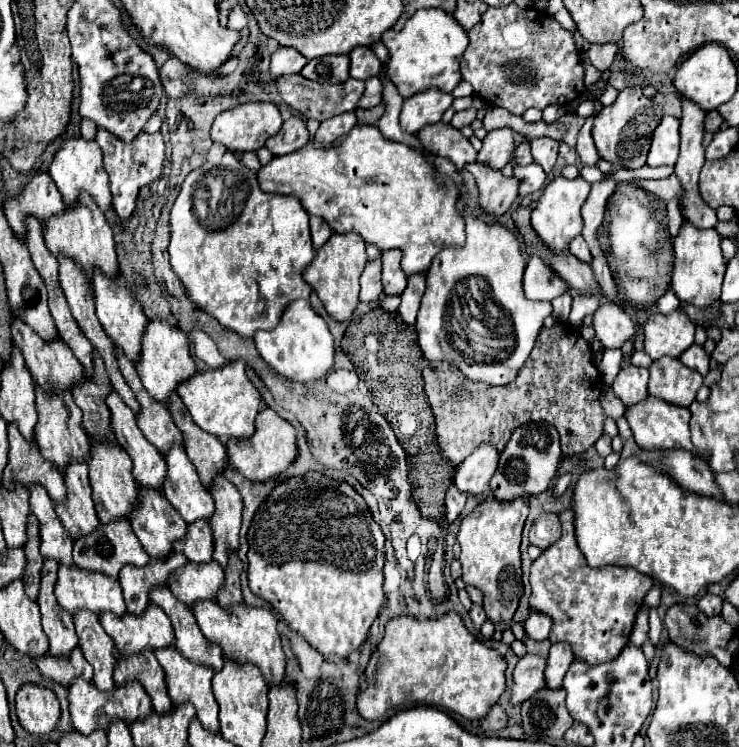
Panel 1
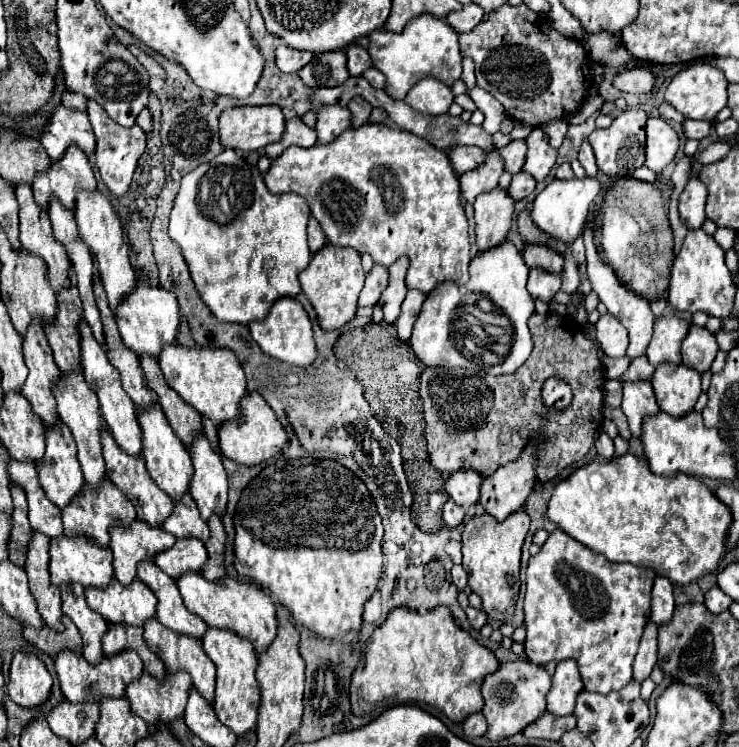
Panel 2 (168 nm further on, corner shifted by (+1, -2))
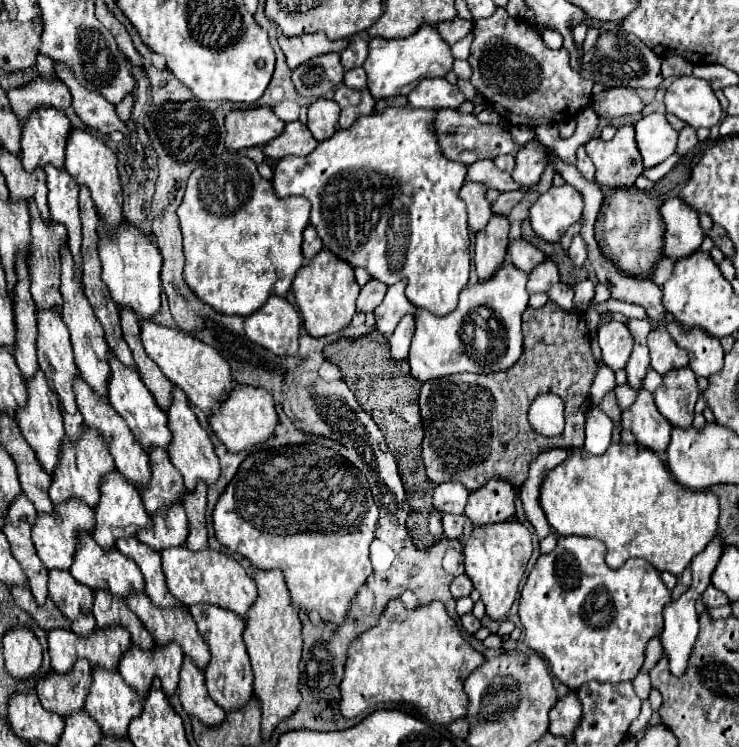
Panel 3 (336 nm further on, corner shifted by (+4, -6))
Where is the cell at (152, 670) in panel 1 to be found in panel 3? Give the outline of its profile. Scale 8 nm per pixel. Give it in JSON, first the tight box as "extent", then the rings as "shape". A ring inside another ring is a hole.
{"extent":[92,592,154,650],"shape":[[[96,592],[92,612],[94,612],[94,618],[96,618],[96,626],[100,630],[108,628],[108,626],[122,626],[130,632],[132,642],[138,648],[142,648],[142,650],[154,648],[152,636],[146,632],[146,628],[136,618],[136,614],[130,612],[126,602],[122,602],[120,598],[114,598],[112,594],[106,594],[106,592]]]}

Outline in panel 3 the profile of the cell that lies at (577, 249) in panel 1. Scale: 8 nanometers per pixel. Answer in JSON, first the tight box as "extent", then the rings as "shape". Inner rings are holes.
{"extent":[568,236,586,266],"shape":[[[576,236],[576,238],[572,240],[572,246],[570,246],[570,250],[568,250],[568,256],[572,258],[572,262],[574,262],[576,266],[582,266],[582,264],[584,264],[584,260],[586,260],[586,244],[584,244],[584,240],[582,240],[580,236]]]}

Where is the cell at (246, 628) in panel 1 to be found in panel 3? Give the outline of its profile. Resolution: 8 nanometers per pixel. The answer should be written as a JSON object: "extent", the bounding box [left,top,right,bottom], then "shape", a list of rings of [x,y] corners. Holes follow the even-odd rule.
{"extent":[162,546,258,618],"shape":[[[186,546],[168,548],[162,552],[162,568],[166,574],[168,590],[188,608],[194,604],[214,604],[246,618],[254,606],[254,600],[258,598],[254,578],[248,576],[248,570],[238,560],[214,552],[212,548],[204,552],[190,552]]]}

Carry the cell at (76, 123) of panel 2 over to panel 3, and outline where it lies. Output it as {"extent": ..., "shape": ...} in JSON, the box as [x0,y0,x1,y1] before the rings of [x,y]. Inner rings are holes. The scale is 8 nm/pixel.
{"extent":[8,78,72,126],"shape":[[[38,78],[22,90],[10,90],[8,98],[16,118],[20,120],[20,126],[24,126],[26,120],[30,120],[30,116],[42,108],[54,108],[60,112],[72,108],[70,90],[60,80]]]}

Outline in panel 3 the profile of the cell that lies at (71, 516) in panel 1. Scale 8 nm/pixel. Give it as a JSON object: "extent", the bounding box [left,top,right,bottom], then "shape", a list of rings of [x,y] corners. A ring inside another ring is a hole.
{"extent":[16,370,64,476],"shape":[[[42,370],[36,372],[36,376],[28,382],[28,404],[16,414],[16,420],[18,420],[18,426],[20,426],[22,436],[26,438],[28,446],[34,448],[40,466],[52,476],[58,466],[58,460],[62,456],[64,426],[62,426],[62,414],[60,414],[58,400],[54,396],[54,392],[50,390],[50,386],[46,384]]]}

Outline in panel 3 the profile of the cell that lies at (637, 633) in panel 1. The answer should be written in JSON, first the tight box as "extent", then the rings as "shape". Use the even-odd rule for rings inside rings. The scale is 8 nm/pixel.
{"extent":[632,670,650,700],"shape":[[[640,670],[638,672],[638,676],[632,680],[632,684],[634,684],[634,690],[636,690],[636,694],[642,698],[642,700],[646,700],[648,698],[648,692],[650,692],[650,678],[648,678],[648,672],[644,672],[644,670]]]}

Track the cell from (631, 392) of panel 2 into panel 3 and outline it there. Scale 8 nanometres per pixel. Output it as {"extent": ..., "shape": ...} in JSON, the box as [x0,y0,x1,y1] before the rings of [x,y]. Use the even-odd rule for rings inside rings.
{"extent":[622,390,670,452],"shape":[[[640,390],[636,402],[622,412],[622,428],[632,430],[636,442],[654,452],[664,452],[670,442],[670,422],[658,412],[648,390]]]}

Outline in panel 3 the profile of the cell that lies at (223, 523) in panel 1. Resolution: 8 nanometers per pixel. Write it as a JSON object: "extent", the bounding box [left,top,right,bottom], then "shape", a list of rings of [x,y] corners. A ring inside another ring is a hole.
{"extent":[168,388,220,492],"shape":[[[174,388],[174,402],[168,410],[168,424],[170,424],[170,432],[172,432],[172,444],[170,444],[168,454],[170,454],[172,464],[180,470],[186,488],[190,492],[194,492],[198,482],[206,482],[206,486],[216,484],[218,476],[220,476],[220,464],[218,464],[218,456],[214,452],[214,444],[212,444],[210,436],[206,434],[206,430],[198,424],[198,418],[192,412],[190,402],[180,388]]]}

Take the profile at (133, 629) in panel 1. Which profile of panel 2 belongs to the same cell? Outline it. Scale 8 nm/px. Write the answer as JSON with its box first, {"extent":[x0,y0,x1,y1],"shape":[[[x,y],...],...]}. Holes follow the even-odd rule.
{"extent":[85,578,155,626],"shape":[[[139,578],[133,584],[121,584],[111,580],[105,588],[85,588],[87,604],[99,612],[107,622],[143,626],[147,618],[155,616],[155,594]]]}

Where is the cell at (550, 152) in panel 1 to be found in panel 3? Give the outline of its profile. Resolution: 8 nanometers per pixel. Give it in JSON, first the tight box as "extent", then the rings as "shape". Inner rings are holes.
{"extent":[512,140,546,188],"shape":[[[530,140],[516,154],[516,168],[512,172],[512,178],[514,182],[528,188],[540,182],[544,168],[546,168],[546,152],[542,152],[542,144],[538,140]]]}

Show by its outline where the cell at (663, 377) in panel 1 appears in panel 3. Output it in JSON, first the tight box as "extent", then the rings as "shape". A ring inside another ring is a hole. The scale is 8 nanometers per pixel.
{"extent":[654,368,698,428],"shape":[[[678,368],[664,374],[662,384],[654,392],[660,414],[678,428],[690,428],[694,420],[694,406],[698,400],[696,376],[690,368]]]}

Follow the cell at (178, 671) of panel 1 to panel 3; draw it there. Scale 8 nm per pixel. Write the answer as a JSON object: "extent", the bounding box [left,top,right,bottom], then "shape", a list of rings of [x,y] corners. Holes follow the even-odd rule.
{"extent":[128,594,210,670],"shape":[[[132,594],[128,600],[128,608],[142,620],[144,628],[152,634],[154,638],[154,644],[156,646],[164,646],[166,642],[176,642],[184,656],[190,656],[194,660],[194,664],[198,664],[200,670],[206,670],[206,664],[210,662],[210,652],[208,652],[208,646],[206,642],[202,640],[202,636],[198,634],[198,628],[190,616],[190,612],[184,612],[184,610],[176,610],[176,608],[166,608],[166,610],[160,610],[160,608],[154,608],[148,600],[146,594]]]}

